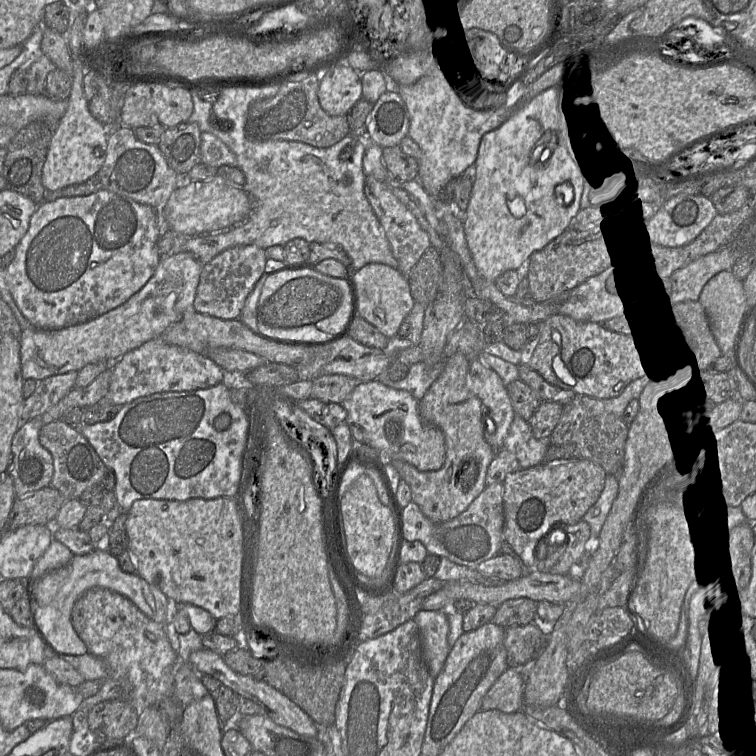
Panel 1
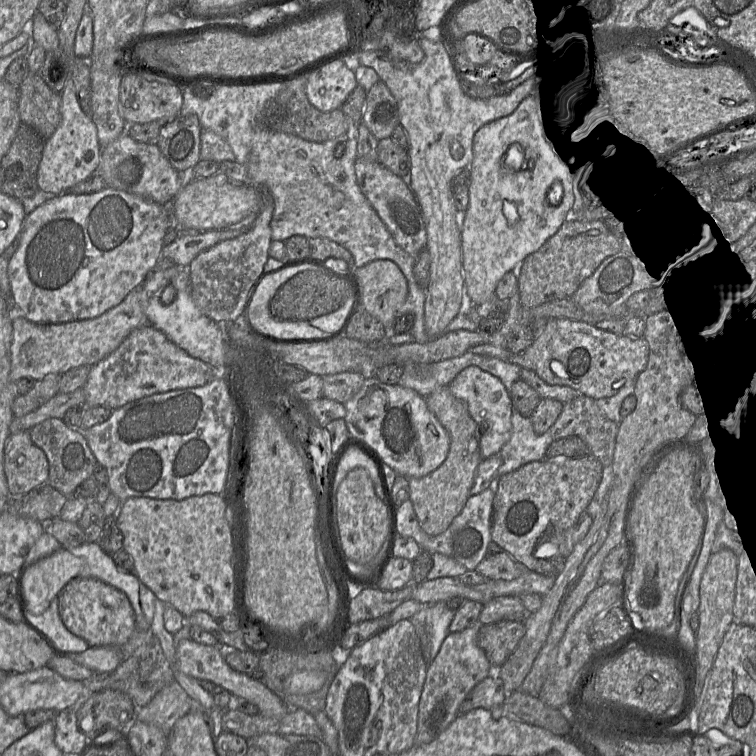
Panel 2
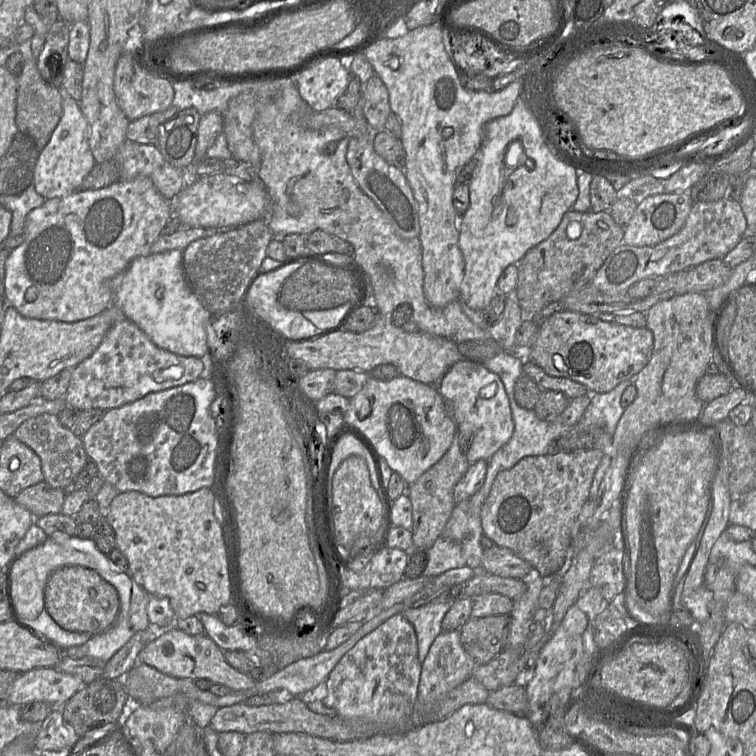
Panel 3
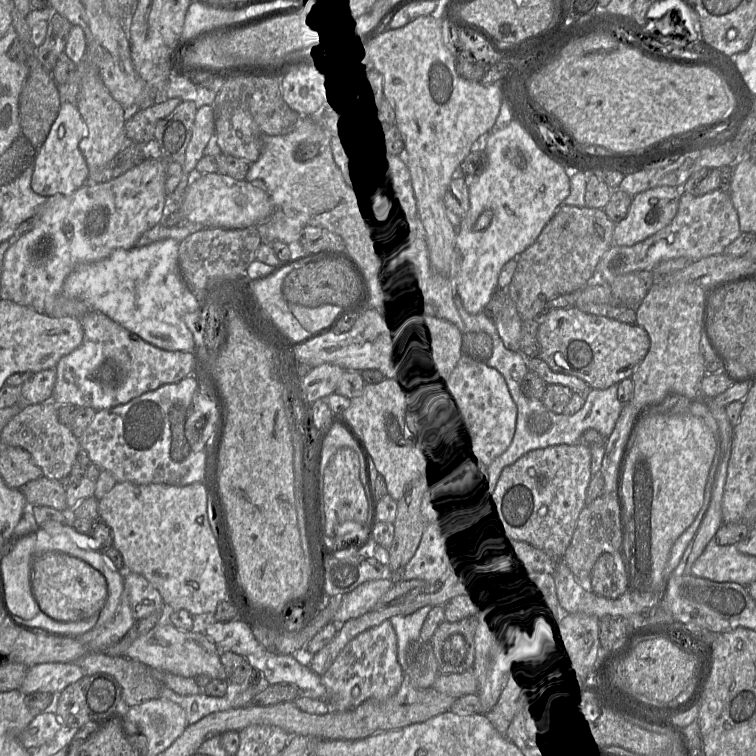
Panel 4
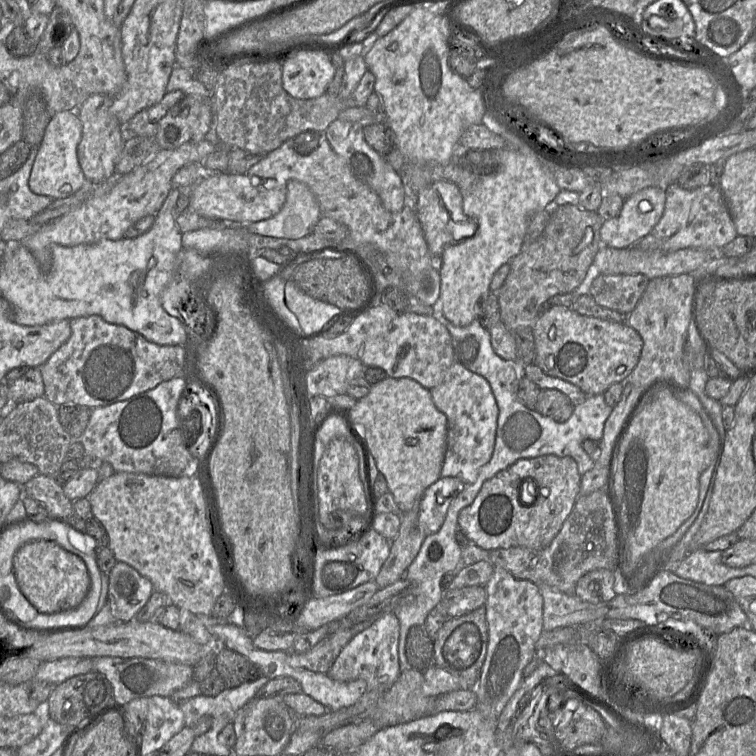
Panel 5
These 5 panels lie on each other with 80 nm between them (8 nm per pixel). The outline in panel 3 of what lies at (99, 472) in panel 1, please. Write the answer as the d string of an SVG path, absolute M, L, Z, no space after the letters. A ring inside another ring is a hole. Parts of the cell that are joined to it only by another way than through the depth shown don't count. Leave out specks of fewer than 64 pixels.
M42 414L24 421L13 433L19 441L31 448L40 458L44 481L54 488L64 489L89 463L82 438L64 427L58 417Z

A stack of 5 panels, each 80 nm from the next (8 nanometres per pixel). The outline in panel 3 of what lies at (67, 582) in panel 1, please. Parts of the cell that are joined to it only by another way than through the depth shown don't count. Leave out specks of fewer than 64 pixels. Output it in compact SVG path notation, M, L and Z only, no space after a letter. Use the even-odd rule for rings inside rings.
M47 539L41 545L34 547L18 556L8 567L9 601L13 610L14 619L31 627L31 629L55 644L61 650L80 646L86 643L93 635L87 632L75 632L60 627L49 613L44 609L44 590L50 575L63 567L83 566L95 570L104 580L111 584L117 591L120 605L133 600L134 613L141 619L147 617L147 605L150 594L134 582L126 570L120 570L111 564L106 554L102 553L95 545L77 546L75 549L65 547L52 539Z

